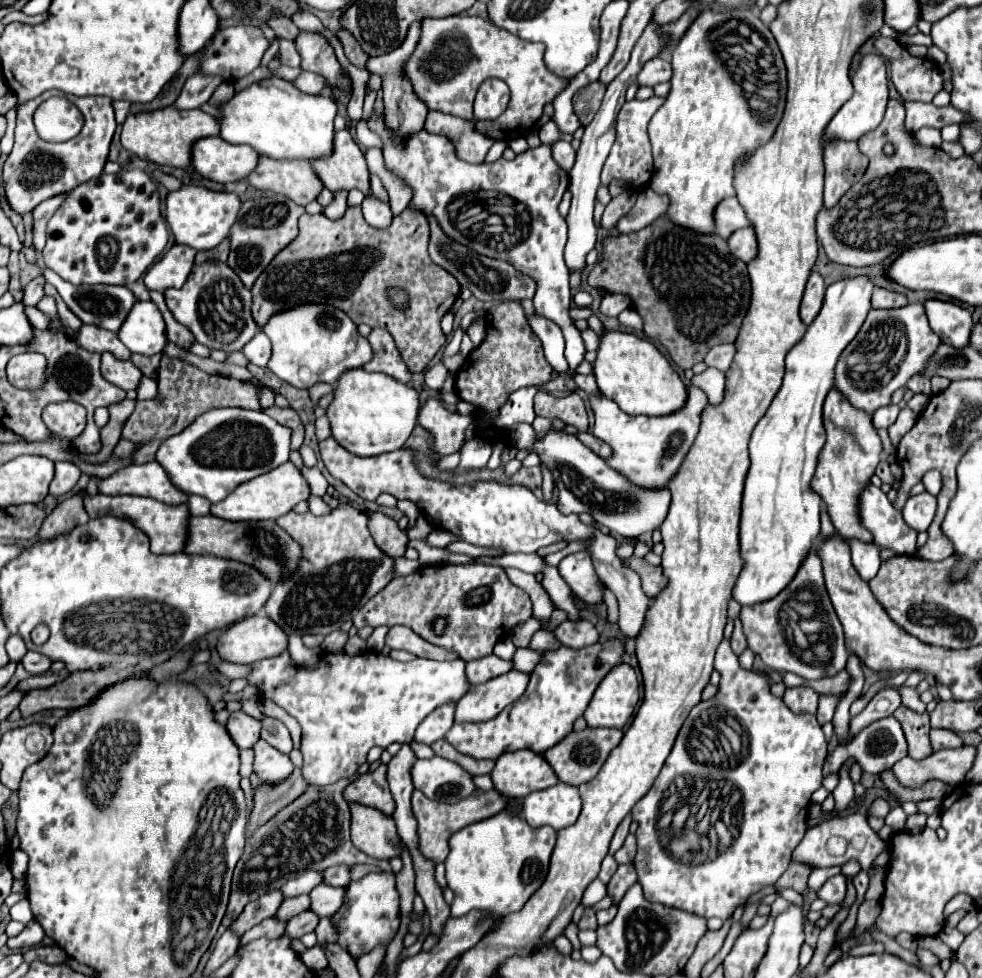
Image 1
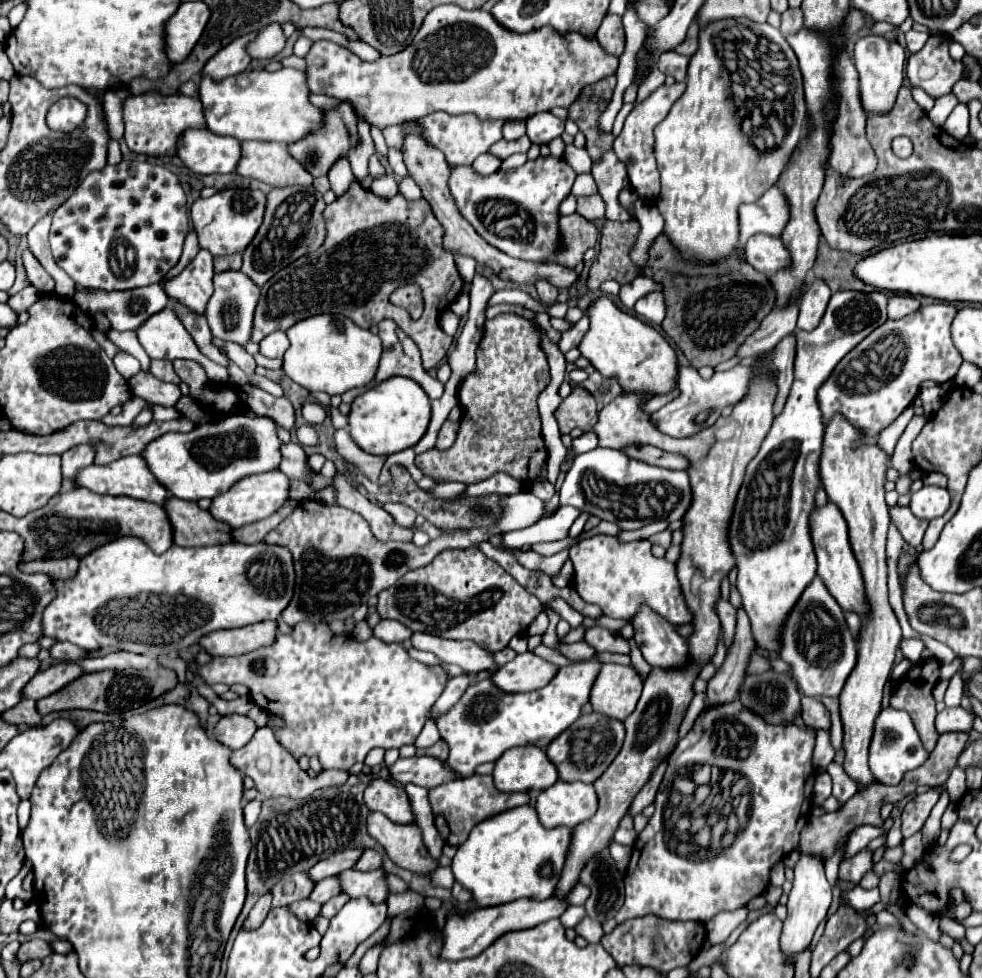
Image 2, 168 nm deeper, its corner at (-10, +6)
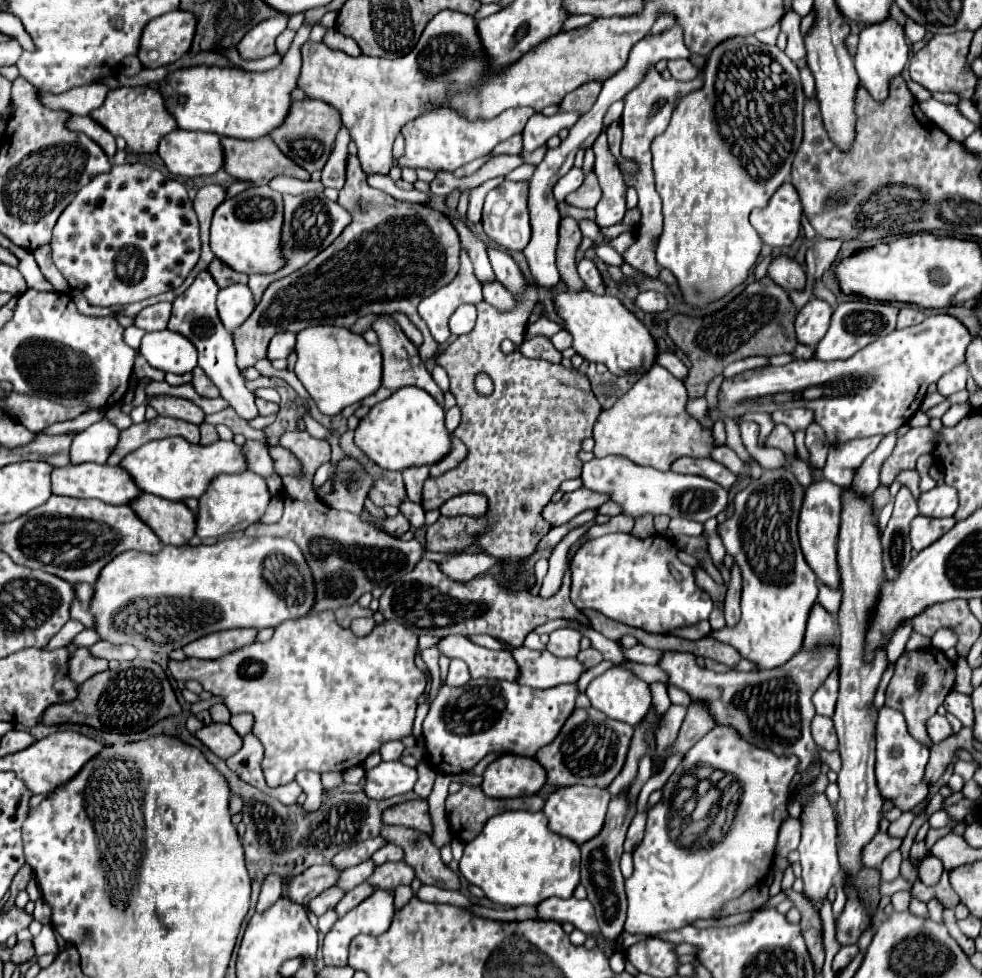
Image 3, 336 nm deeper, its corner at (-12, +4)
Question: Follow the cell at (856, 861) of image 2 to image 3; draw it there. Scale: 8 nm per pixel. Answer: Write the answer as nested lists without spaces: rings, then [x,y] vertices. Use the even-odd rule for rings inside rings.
[[[877,832],[875,838],[863,848],[861,852],[861,864],[865,868],[877,868],[885,860],[885,856],[901,846],[901,838],[889,838],[887,834]]]

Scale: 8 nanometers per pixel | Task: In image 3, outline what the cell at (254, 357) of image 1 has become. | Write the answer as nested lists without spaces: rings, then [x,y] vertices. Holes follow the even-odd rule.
[[[279,332],[271,338],[267,358],[277,360],[277,358],[287,358],[293,352],[295,346],[295,334],[293,332]]]

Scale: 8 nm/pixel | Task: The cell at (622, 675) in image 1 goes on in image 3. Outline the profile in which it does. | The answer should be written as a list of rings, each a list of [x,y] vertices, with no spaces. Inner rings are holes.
[[[613,666],[607,672],[603,672],[601,676],[593,678],[591,684],[587,686],[585,694],[589,696],[593,708],[601,710],[605,716],[609,716],[613,720],[619,720],[619,722],[625,722],[625,724],[631,724],[631,726],[639,724],[651,708],[649,684],[643,682],[641,678],[637,678],[631,670],[621,668],[621,666]]]

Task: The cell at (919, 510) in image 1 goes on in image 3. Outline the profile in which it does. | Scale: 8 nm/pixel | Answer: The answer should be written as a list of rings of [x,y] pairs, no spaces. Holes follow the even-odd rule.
[[[943,484],[935,486],[929,492],[923,492],[917,500],[919,514],[921,516],[931,516],[931,518],[945,518],[953,516],[957,510],[957,492],[955,488]]]

